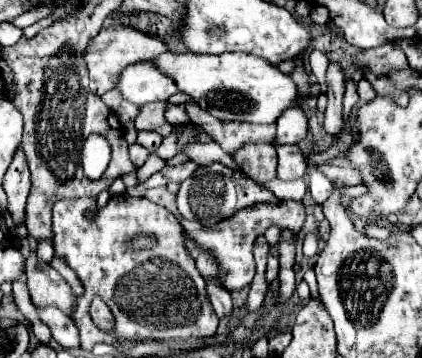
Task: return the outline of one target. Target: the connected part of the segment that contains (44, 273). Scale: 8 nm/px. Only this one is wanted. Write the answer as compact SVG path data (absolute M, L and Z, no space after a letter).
M36 253L28 257L26 275L28 275L30 299L36 307L54 305L64 315L72 317L72 311L76 307L76 295L72 293L70 285L52 267L48 265L36 267Z

